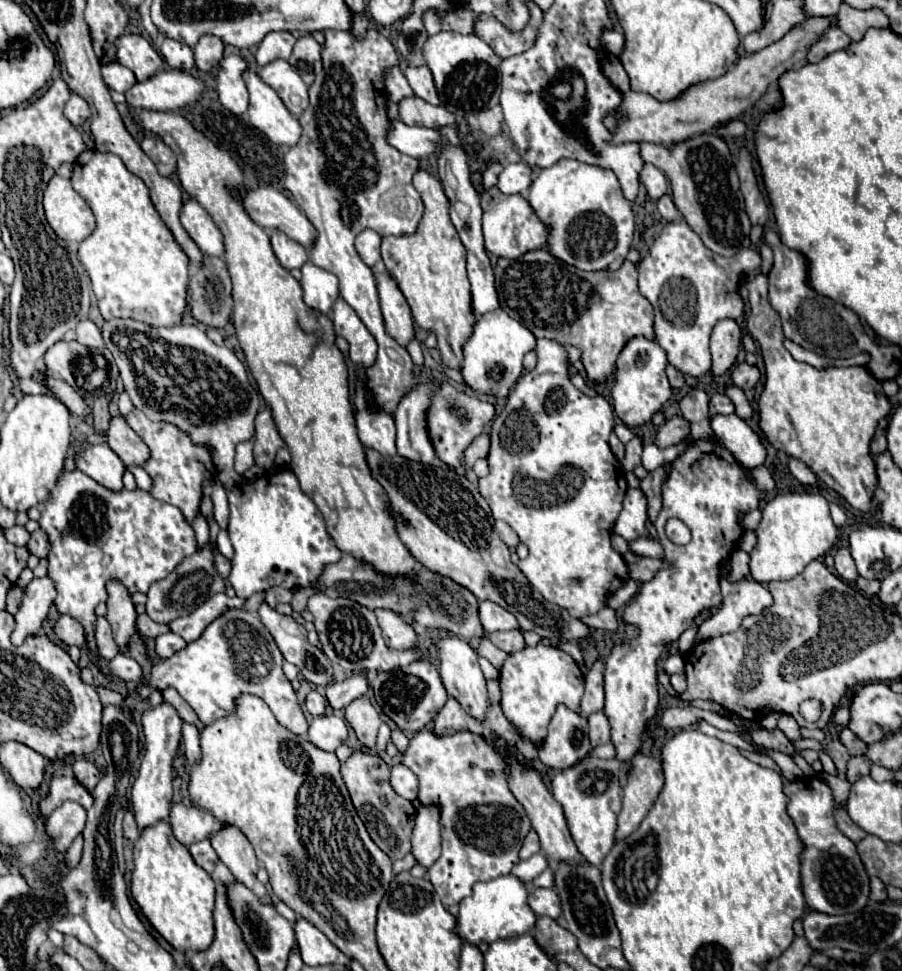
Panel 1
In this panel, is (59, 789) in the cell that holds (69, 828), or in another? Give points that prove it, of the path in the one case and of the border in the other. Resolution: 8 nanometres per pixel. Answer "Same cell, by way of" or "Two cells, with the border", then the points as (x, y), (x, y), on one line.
Two cells, with the border (45, 819), (50, 817), (50, 814), (56, 808), (59, 808), (67, 801), (79, 802), (83, 807), (87, 808)

